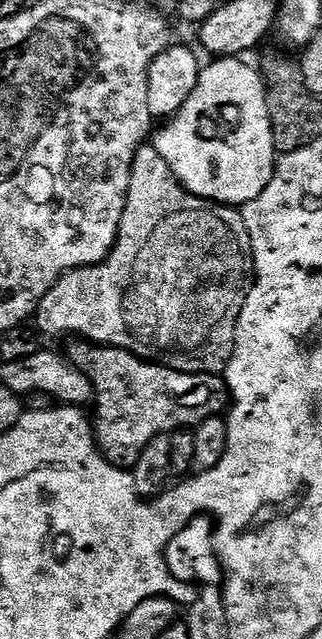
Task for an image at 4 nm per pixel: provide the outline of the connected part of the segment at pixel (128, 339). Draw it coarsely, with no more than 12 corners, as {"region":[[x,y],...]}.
{"region":[[136,154],[114,249],[36,328],[225,373],[254,251],[237,207]]}

